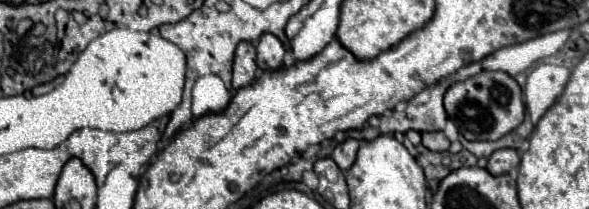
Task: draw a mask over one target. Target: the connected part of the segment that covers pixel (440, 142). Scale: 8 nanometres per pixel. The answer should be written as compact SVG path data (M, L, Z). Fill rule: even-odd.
M422 133L422 145L430 151L448 151L450 147L444 133Z

